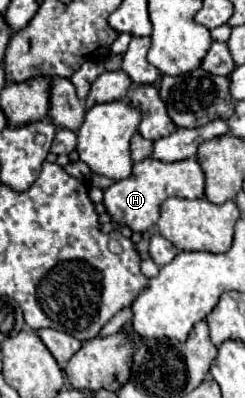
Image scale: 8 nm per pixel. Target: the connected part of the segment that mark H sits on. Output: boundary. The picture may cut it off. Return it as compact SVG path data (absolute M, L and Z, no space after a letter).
M144 159L134 163L132 175L128 179L116 181L112 187L104 191L104 207L114 225L126 225L134 233L150 231L158 221L160 205L168 197L184 197L198 199L204 195L204 173L196 159L184 159L176 163L162 163L156 159Z

